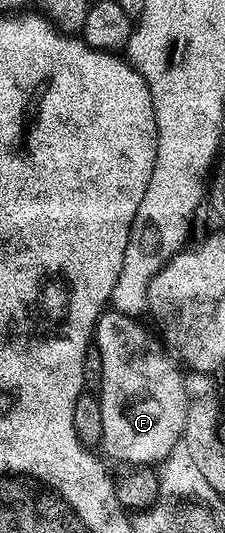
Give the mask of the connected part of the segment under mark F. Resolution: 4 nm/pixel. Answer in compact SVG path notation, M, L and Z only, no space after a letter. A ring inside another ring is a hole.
M107 310L99 317L93 337L95 347L101 351L102 362L102 382L97 390L98 402L101 408L101 420L103 420L101 448L104 448L111 457L129 463L127 464L129 466L149 466L161 462L180 443L189 402L189 386L179 370L179 368L181 369L180 363L167 352L163 342L156 335L154 337L149 331L145 330L139 322L136 317L127 316L124 312Z

